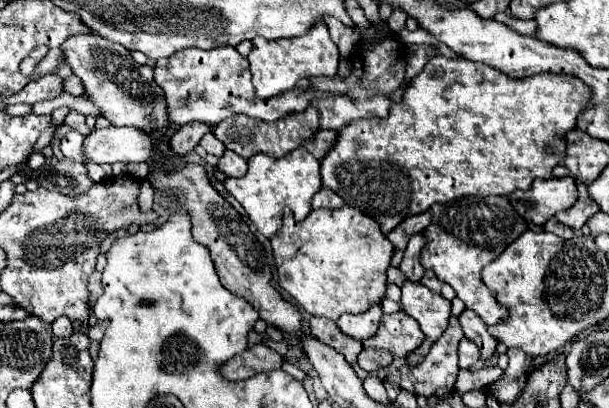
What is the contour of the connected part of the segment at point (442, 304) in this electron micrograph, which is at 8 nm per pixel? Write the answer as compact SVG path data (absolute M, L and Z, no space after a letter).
M405 280L401 306L409 316L419 322L427 340L433 342L445 332L447 320L451 316L451 302L423 286L421 282Z

